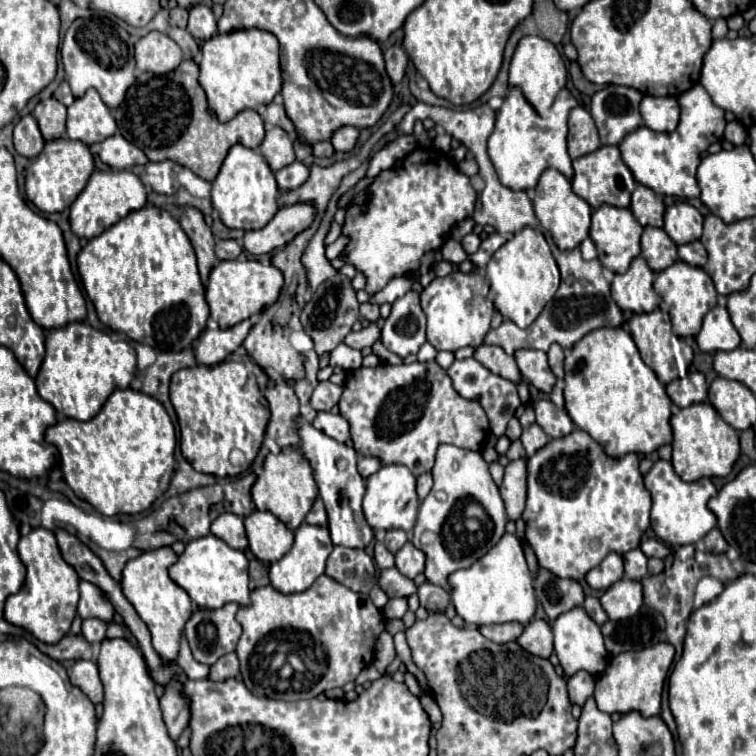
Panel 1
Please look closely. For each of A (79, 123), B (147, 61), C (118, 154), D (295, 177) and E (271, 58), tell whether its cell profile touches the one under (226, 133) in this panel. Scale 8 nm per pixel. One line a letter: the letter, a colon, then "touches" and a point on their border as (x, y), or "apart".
A: touches (115, 120)
B: touches (163, 73)
C: touches (134, 145)
D: apart
E: touches (208, 102)

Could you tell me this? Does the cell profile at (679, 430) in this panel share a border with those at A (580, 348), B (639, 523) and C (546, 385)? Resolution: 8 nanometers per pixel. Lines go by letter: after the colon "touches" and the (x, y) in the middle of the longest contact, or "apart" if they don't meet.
A: touches (671, 429)
B: apart
C: apart

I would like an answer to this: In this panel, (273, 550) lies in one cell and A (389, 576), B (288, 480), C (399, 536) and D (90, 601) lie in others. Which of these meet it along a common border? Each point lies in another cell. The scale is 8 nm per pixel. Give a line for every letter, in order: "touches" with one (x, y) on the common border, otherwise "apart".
A: apart
B: touches (276, 517)
C: apart
D: apart

